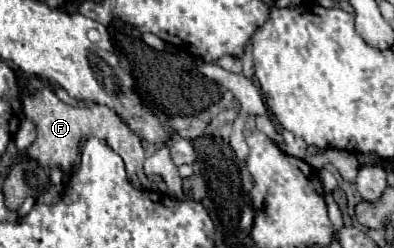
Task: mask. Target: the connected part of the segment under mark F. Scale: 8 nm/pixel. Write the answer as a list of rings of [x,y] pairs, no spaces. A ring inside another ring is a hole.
[[[44,86],[42,90],[36,90],[32,96],[22,98],[22,110],[24,110],[24,116],[36,126],[36,140],[30,144],[26,152],[40,166],[58,166],[66,172],[76,162],[78,146],[84,138],[92,138],[92,136],[106,138],[106,144],[124,160],[132,186],[140,190],[150,188],[150,182],[142,170],[144,158],[146,158],[142,142],[138,142],[138,138],[130,134],[130,128],[126,126],[126,122],[122,122],[122,118],[118,118],[118,114],[114,114],[114,110],[110,110],[108,106],[102,106],[102,104],[68,106],[54,94],[50,86]]]

